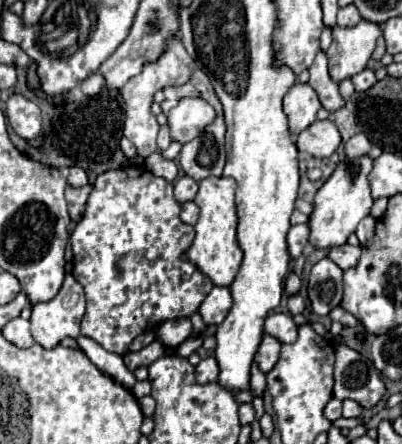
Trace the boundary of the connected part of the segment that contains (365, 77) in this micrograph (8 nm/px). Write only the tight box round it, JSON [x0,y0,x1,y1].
[351,68,377,92]

